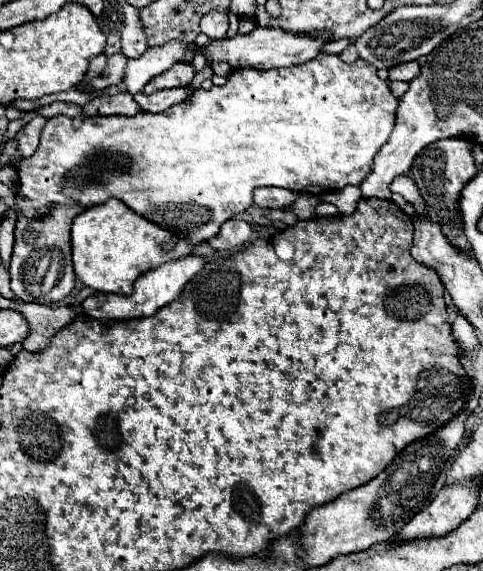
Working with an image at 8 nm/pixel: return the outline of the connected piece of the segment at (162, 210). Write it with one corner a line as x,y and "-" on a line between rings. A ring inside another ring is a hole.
318,55
302,65
290,65
280,69
268,69
268,71
256,71
256,69
234,69
234,73
228,77
228,83
224,87
212,87
212,89
196,89
188,103
174,105
162,113
138,113
134,117
122,117
122,115
110,115
110,117
66,117
56,115
52,117
40,135
40,147
32,157
26,157
18,165
18,195
16,195
16,211
24,213
26,217
42,217
46,215
48,203
80,203
84,207
102,205
108,199
120,199
124,205
128,205
134,213
146,217
148,221
170,229
180,239
188,239
192,245
200,245
204,241
210,241
220,225
234,215
246,211
252,205
252,193
256,187
282,187
296,193
322,193
322,191
336,191
346,185
360,185
360,181
370,173
372,159
380,151
380,147
388,141
394,125
396,125
396,107
398,97
390,91
388,81
382,81
376,75
374,65
356,59
354,63
340,61
338,55

